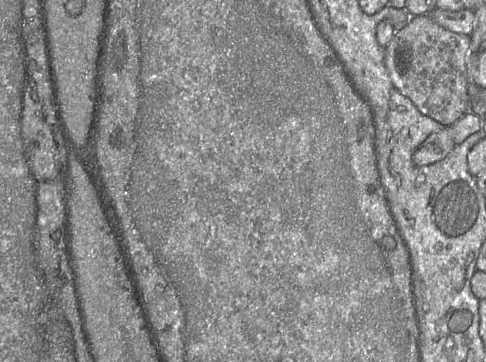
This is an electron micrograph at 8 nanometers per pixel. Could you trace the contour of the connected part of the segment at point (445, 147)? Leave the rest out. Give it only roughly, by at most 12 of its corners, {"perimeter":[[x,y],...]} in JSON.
{"perimeter":[[449,127],[430,134],[414,151],[414,165],[433,164],[456,144]]}

